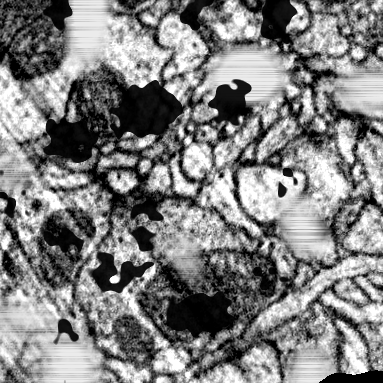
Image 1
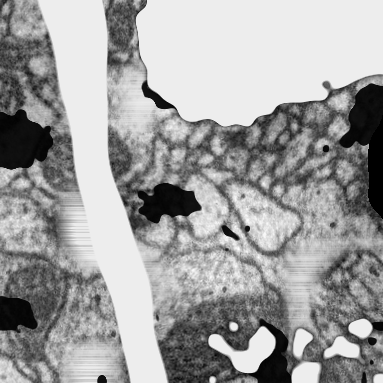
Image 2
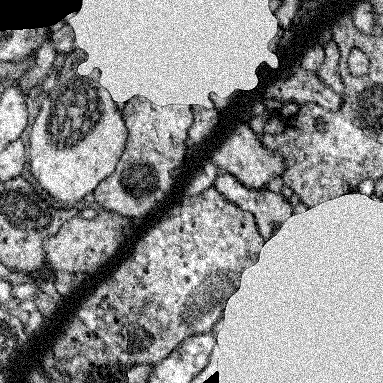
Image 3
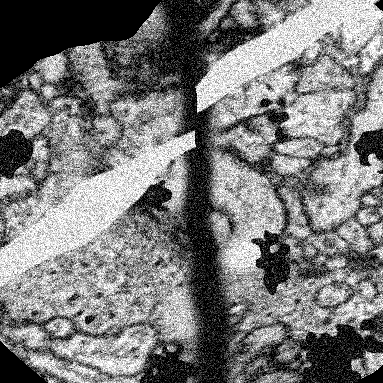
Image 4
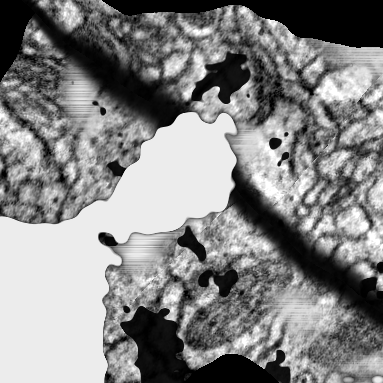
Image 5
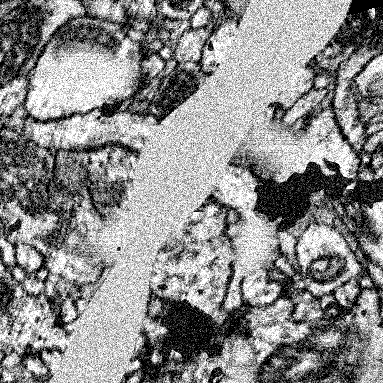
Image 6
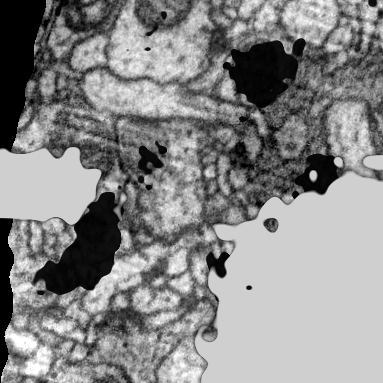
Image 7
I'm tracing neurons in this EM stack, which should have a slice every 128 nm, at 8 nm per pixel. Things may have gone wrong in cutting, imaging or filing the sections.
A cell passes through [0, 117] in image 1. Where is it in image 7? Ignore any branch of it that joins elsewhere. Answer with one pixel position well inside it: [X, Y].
[177, 54]

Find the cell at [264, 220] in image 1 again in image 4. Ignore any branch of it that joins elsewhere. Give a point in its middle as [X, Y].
[229, 183]

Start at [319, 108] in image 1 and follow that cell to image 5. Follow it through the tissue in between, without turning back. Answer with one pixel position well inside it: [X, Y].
[304, 160]

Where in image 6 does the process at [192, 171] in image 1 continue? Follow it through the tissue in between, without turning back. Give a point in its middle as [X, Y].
[322, 253]

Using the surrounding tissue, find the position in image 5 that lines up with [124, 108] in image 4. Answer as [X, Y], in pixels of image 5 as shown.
[66, 144]

